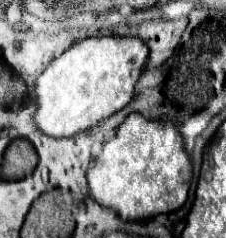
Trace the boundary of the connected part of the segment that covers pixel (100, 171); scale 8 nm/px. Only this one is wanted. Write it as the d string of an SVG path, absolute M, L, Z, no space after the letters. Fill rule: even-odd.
M133 112L117 128L115 138L105 142L101 154L87 172L91 196L113 208L123 220L151 220L163 212L181 208L193 178L189 154L173 122L147 120Z

